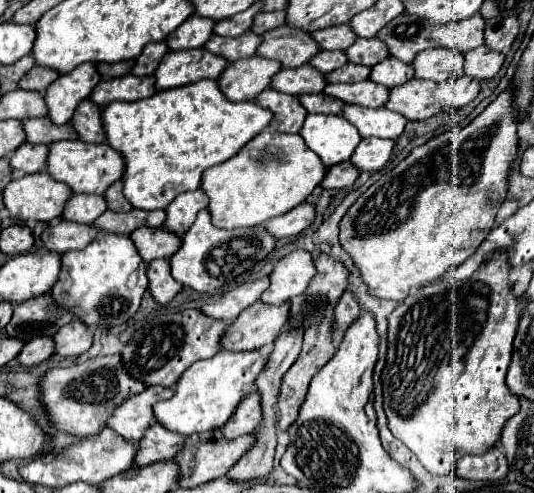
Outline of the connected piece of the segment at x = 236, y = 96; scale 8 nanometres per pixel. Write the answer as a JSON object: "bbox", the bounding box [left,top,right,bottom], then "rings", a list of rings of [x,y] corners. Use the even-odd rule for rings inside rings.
{"bbox":[219,56,279,102],"rings":[[[259,56],[237,60],[233,64],[227,64],[223,74],[219,76],[219,90],[231,102],[253,100],[259,92],[263,92],[269,86],[273,74],[277,74],[279,68],[279,62],[265,60]]]}

